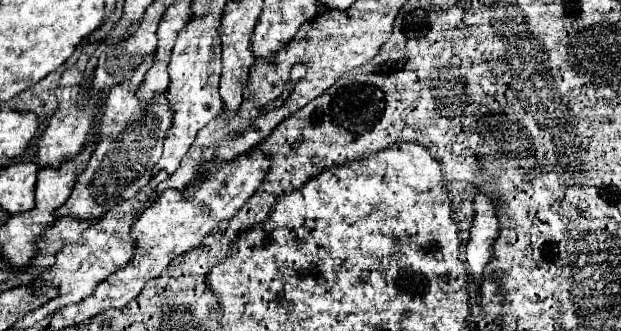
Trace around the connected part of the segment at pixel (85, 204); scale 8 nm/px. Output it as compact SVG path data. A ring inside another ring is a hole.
M155 53L149 55L135 69L129 81L109 91L95 131L99 141L95 143L95 151L87 167L83 169L83 173L77 175L77 183L73 187L71 197L57 209L59 217L65 215L77 219L101 217L111 207L137 195L137 191L149 183L151 171L163 153L163 141L167 137L167 131L171 129L171 105L167 103L167 91L155 103L139 103L135 99L135 91L139 89L139 83L143 83L145 71L151 69L153 57Z

